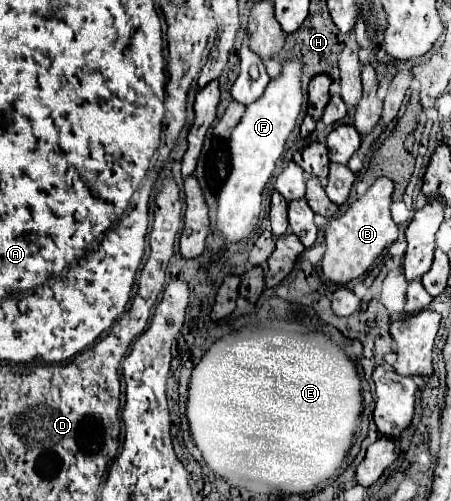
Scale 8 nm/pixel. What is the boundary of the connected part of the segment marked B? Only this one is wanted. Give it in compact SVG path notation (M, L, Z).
M379 177L365 195L361 195L355 203L347 207L347 211L339 217L333 217L325 229L325 255L321 261L321 271L327 281L345 285L357 277L361 277L373 261L383 253L385 247L389 247L399 231L397 225L391 219L389 205L393 195L393 181Z

